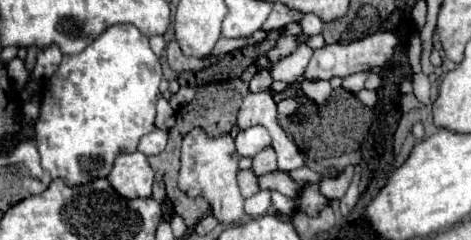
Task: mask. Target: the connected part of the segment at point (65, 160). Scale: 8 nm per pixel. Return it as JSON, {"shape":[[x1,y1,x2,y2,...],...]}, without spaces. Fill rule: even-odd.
{"shape":[[113,25,97,37,85,51,65,55,59,71,43,87,41,117,35,125,35,143,41,155,41,167,51,179,63,179,69,187,85,185,95,179,109,177,113,163,123,153,137,151,139,139,155,129,155,105,159,101,161,61,151,51,149,39,135,25]]}

